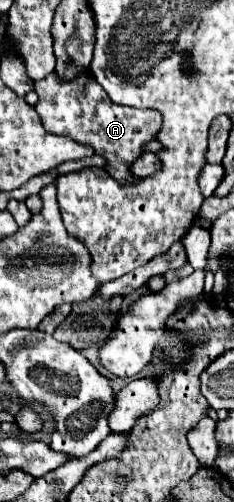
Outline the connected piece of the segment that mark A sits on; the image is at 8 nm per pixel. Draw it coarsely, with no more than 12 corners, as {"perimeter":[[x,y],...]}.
{"perimeter":[[85,71],[35,83],[55,135],[91,145],[117,181],[155,139],[155,111],[115,105]]}

